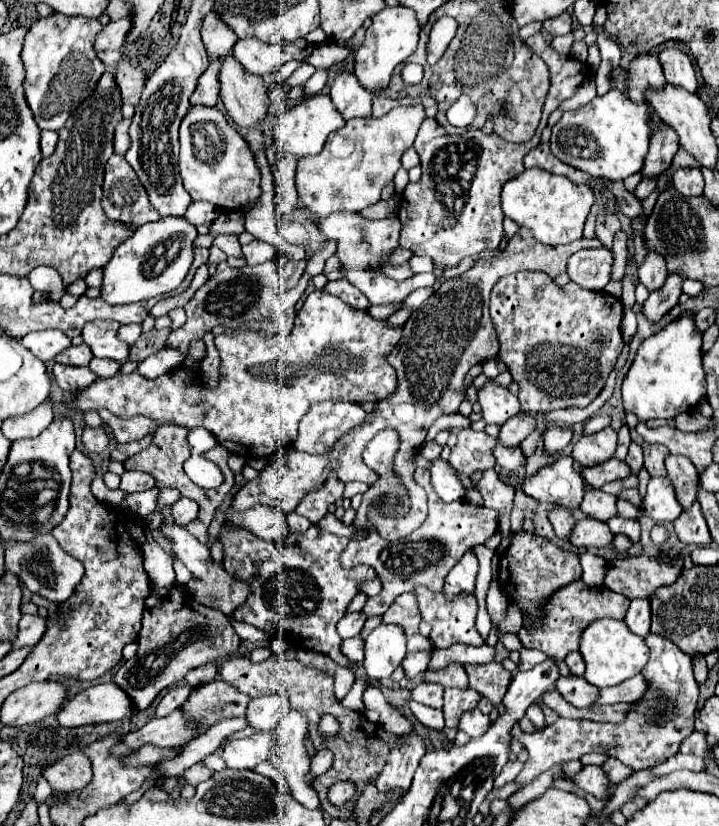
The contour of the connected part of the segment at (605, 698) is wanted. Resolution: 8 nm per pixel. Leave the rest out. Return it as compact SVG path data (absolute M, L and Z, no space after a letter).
M636 675L634 679L628 679L626 683L620 683L616 687L606 687L600 689L600 699L596 705L604 705L604 703L636 703L644 697L644 693L648 691L650 683L646 681L644 675Z

